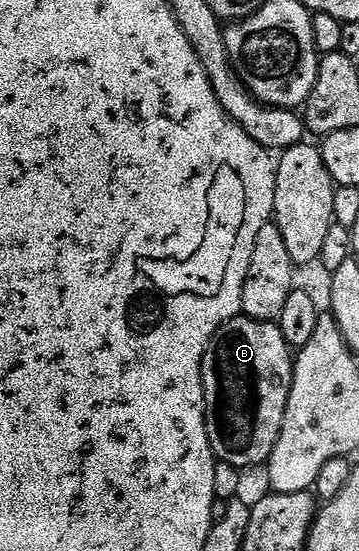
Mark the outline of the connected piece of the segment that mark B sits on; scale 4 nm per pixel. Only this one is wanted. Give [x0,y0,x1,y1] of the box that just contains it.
[202,316,294,468]

